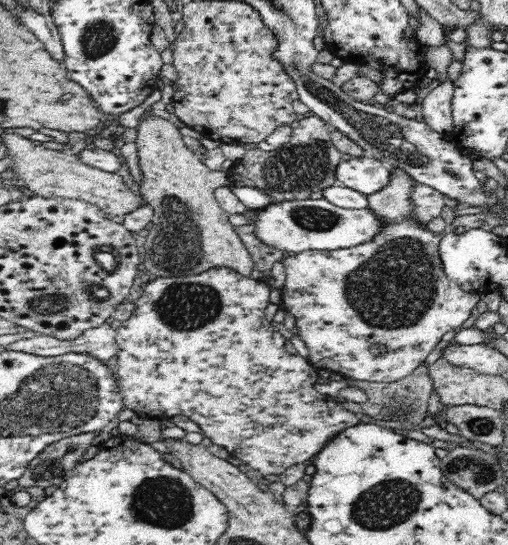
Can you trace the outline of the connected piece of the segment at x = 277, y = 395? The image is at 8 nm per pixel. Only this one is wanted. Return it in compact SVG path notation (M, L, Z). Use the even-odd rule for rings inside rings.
M216 267L192 276L152 277L143 288L143 293L135 300L135 310L132 316L117 330L117 356L112 362L120 380L121 392L124 395L124 409L134 410L145 420L167 422L171 416L187 416L195 422L195 427L201 427L203 436L210 438L214 444L226 448L230 454L240 456L250 468L259 470L263 475L282 474L287 468L307 462L320 452L331 436L345 428L356 426L360 420L354 413L344 409L330 396L321 395L316 391L314 382L315 366L303 356L290 354L284 347L284 337L272 331L271 321L266 319L264 311L270 304L271 287L265 280L254 280L231 268Z

